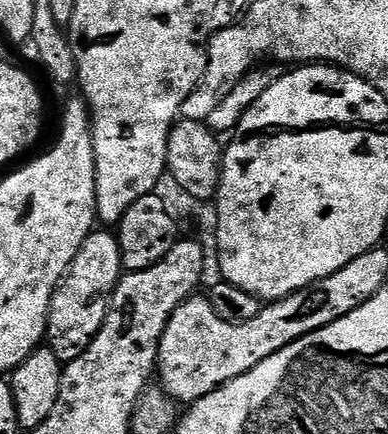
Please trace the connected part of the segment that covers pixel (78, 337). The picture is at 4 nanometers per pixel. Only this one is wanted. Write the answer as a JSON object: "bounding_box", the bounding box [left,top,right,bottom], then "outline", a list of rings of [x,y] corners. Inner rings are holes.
{"bounding_box":[45,231,125,363],"outline":[[[92,231],[81,243],[81,251],[77,251],[67,274],[56,285],[49,303],[45,345],[64,363],[77,359],[93,343],[101,323],[105,323],[113,291],[125,272],[118,236],[111,231],[99,232]]]}

